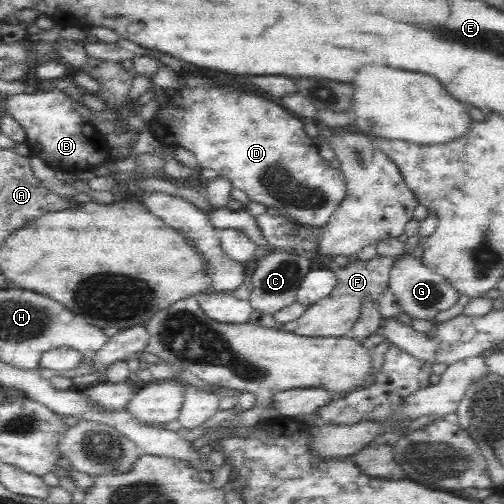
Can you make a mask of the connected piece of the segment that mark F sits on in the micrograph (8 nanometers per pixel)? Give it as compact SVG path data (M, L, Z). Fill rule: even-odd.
M418 235L414 237L403 238L404 249L400 254L395 256L384 256L376 254L369 260L355 260L347 262L344 266L332 268L332 273L336 277L334 290L316 304L307 307L304 314L296 320L283 324L282 327L288 332L308 337L346 337L354 328L356 321L360 318L361 308L372 301L376 303L382 298L384 291L389 286L389 274L391 273L394 263L406 255L411 255L414 249L420 246L421 239Z

